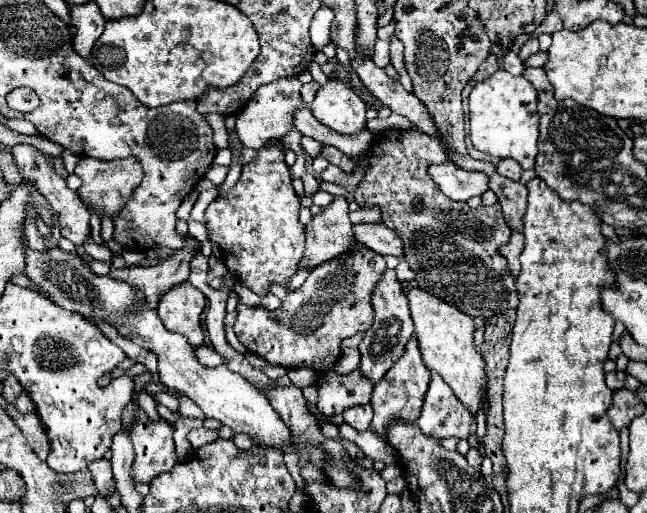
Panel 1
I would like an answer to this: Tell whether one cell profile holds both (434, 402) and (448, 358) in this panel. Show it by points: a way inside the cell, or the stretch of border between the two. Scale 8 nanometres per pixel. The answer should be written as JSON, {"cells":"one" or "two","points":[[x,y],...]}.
{"cells":"two","points":[[432,374],[440,375],[445,380],[445,383],[451,387],[459,401],[475,416]]}

